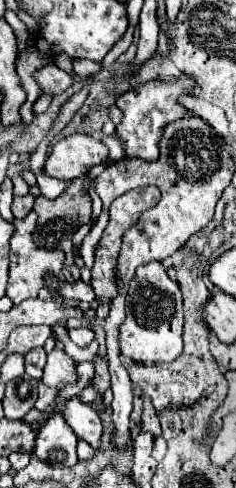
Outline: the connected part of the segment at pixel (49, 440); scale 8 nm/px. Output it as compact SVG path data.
M55 413L41 427L35 441L35 455L53 465L53 467L73 467L77 465L77 435L69 425L65 425L65 417Z

